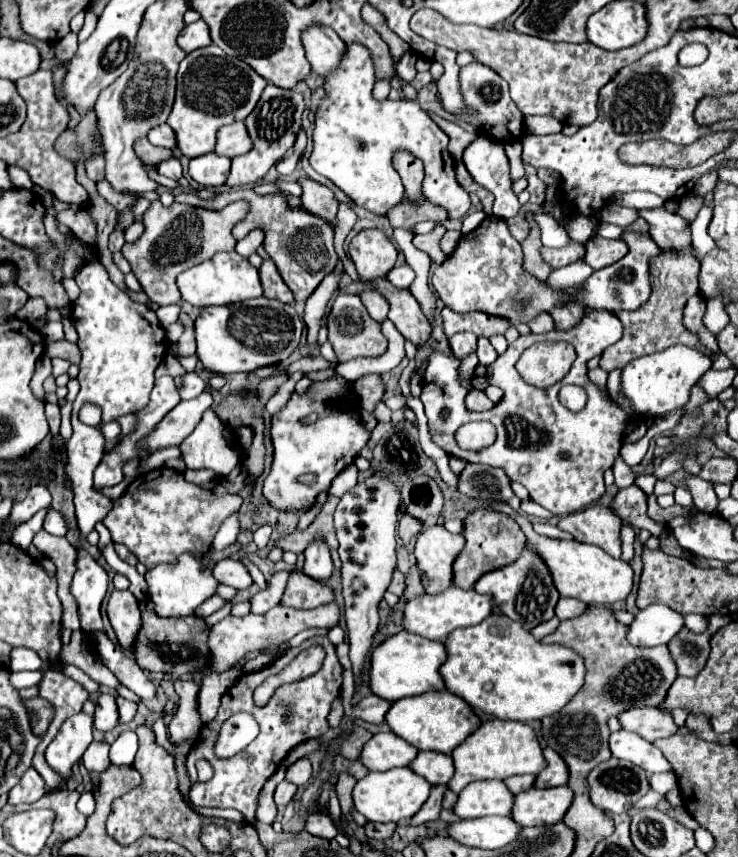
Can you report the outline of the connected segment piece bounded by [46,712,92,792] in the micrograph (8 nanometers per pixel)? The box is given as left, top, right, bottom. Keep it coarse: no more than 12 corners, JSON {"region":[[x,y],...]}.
{"region":[[72,716],[46,748],[46,762],[62,778],[92,742],[92,718]]}

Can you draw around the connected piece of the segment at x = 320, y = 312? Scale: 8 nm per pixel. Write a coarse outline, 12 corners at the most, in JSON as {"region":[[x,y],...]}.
{"region":[[344,270],[330,272],[306,300],[308,346],[316,346],[320,322]]}

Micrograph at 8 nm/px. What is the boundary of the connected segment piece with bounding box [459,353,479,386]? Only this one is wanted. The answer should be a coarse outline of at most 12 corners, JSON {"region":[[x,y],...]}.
{"region":[[475,353],[462,360],[459,369],[461,381],[469,386],[473,370],[478,363]]}

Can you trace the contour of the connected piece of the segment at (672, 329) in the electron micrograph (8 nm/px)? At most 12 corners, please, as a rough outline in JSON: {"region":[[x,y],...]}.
{"region":[[694,248],[650,260],[652,294],[618,312],[624,336],[600,356],[606,372],[674,344],[710,356],[682,318],[698,294]]}

